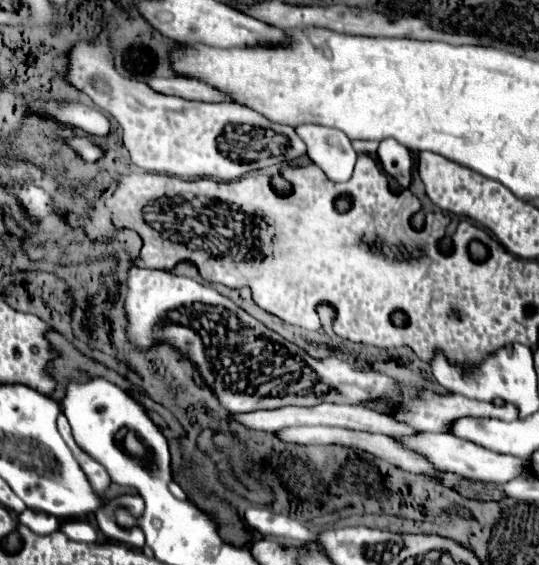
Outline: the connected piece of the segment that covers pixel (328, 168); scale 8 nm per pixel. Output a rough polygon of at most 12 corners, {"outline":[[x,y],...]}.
{"outline":[[320,125],[298,127],[308,157],[348,181],[358,153],[350,139]]}

